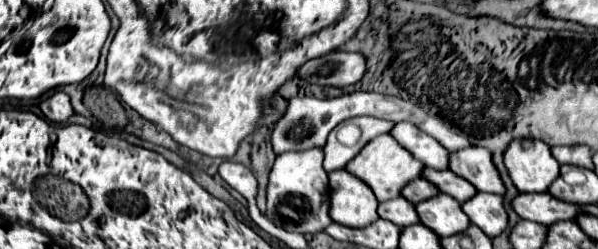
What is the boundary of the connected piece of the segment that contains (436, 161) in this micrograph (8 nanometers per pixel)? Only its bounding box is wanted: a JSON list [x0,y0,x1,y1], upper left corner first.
[389,123,449,169]

